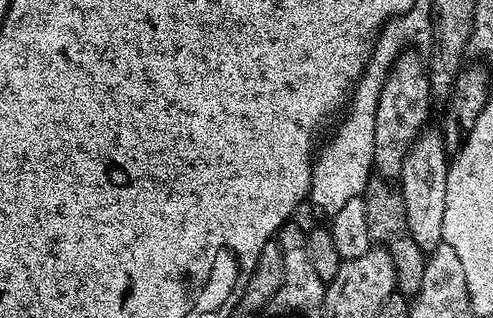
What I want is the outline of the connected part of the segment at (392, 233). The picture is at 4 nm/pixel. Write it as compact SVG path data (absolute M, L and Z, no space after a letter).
M372 178L364 187L364 205L366 206L366 227L370 230L370 238L373 245L382 246L390 254L396 271L396 291L406 297L415 298L422 286L422 274L424 273L424 261L426 253L420 249L418 242L410 238L410 226L406 226L406 206L399 187L388 178Z

